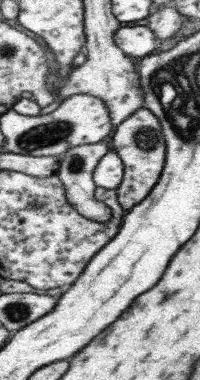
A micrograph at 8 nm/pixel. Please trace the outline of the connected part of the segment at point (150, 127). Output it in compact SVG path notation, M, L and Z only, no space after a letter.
M148 107L140 108L116 127L113 134L113 148L125 164L125 178L117 188L119 200L127 211L138 206L160 182L165 170L168 151L161 120Z

